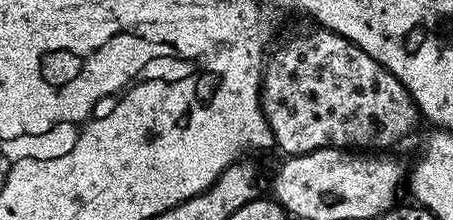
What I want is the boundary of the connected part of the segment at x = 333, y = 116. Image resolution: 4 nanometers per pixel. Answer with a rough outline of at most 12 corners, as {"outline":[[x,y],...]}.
{"outline":[[318,26],[274,49],[274,147],[387,150],[421,121],[381,62]]}

